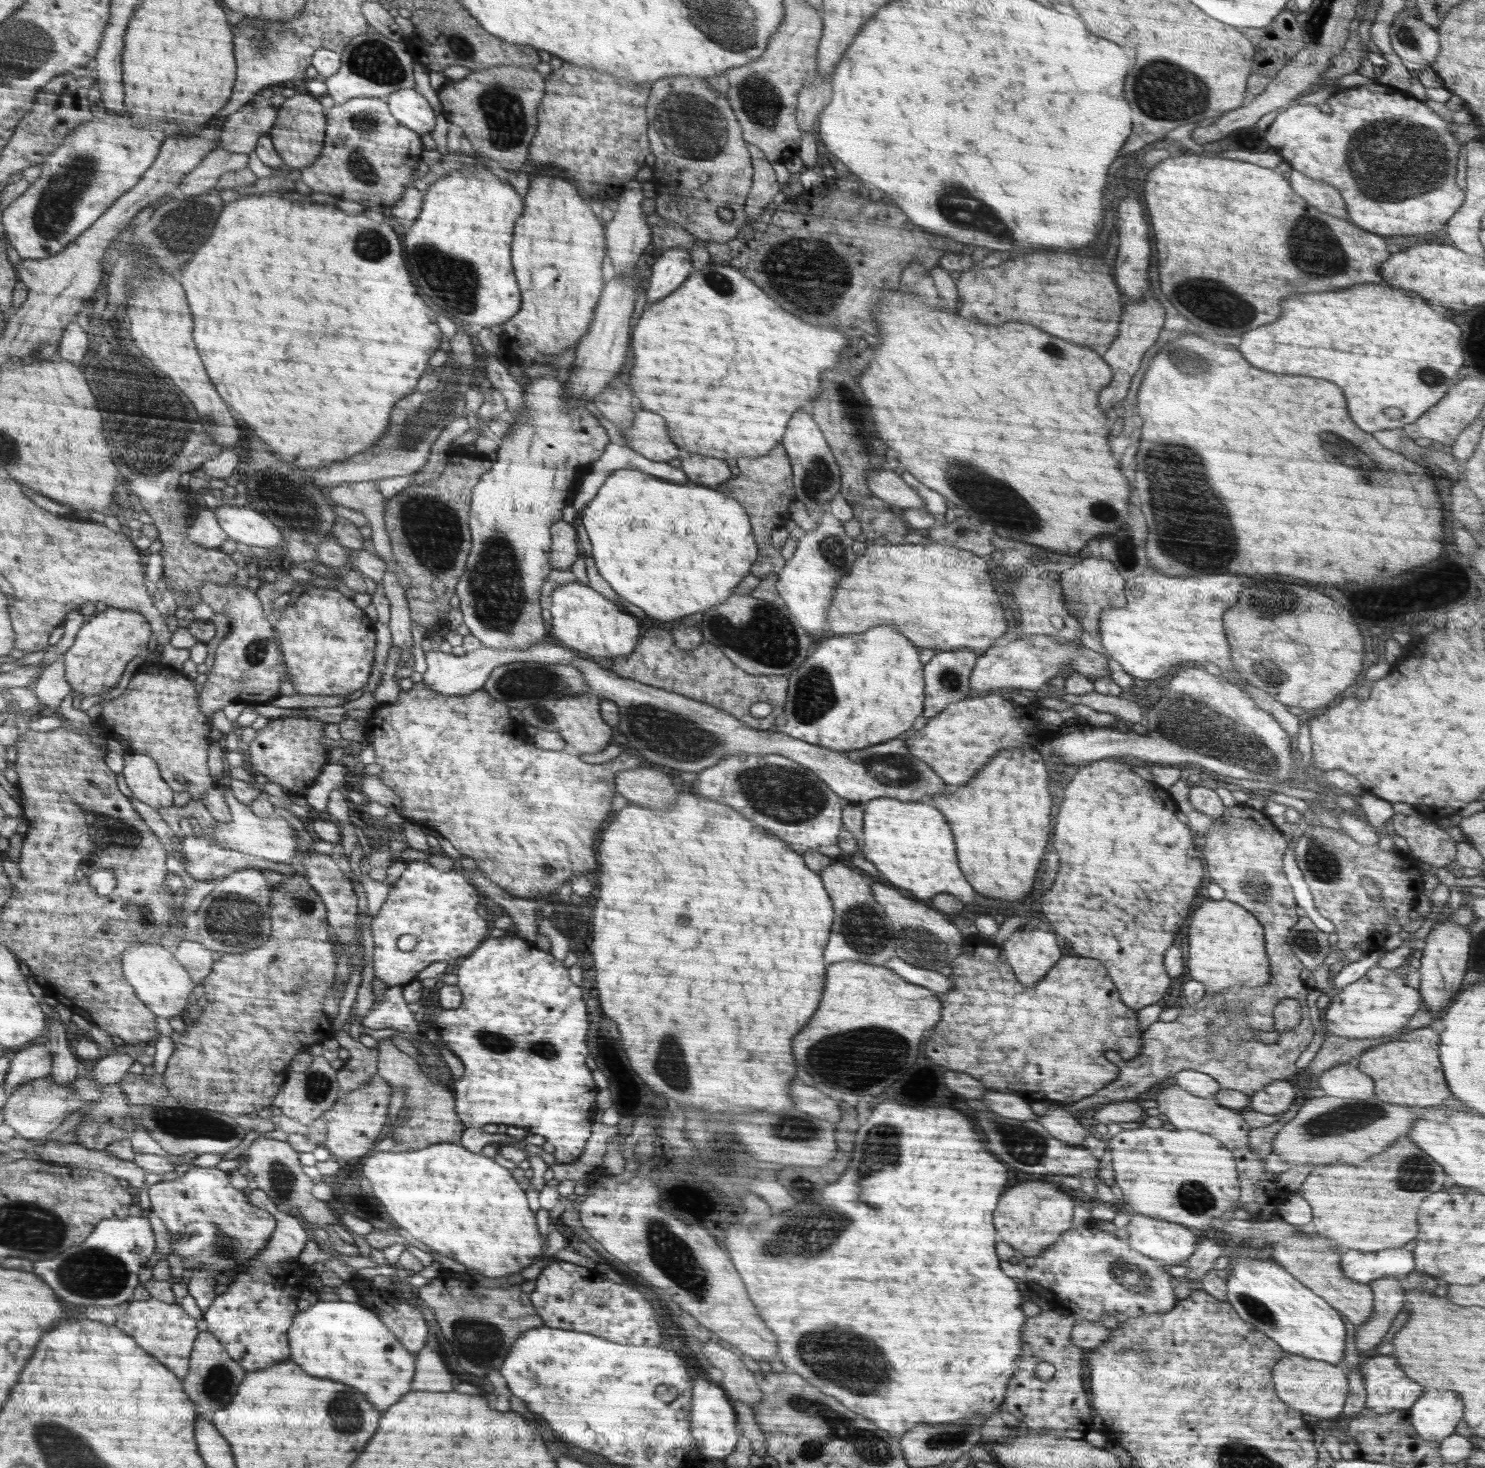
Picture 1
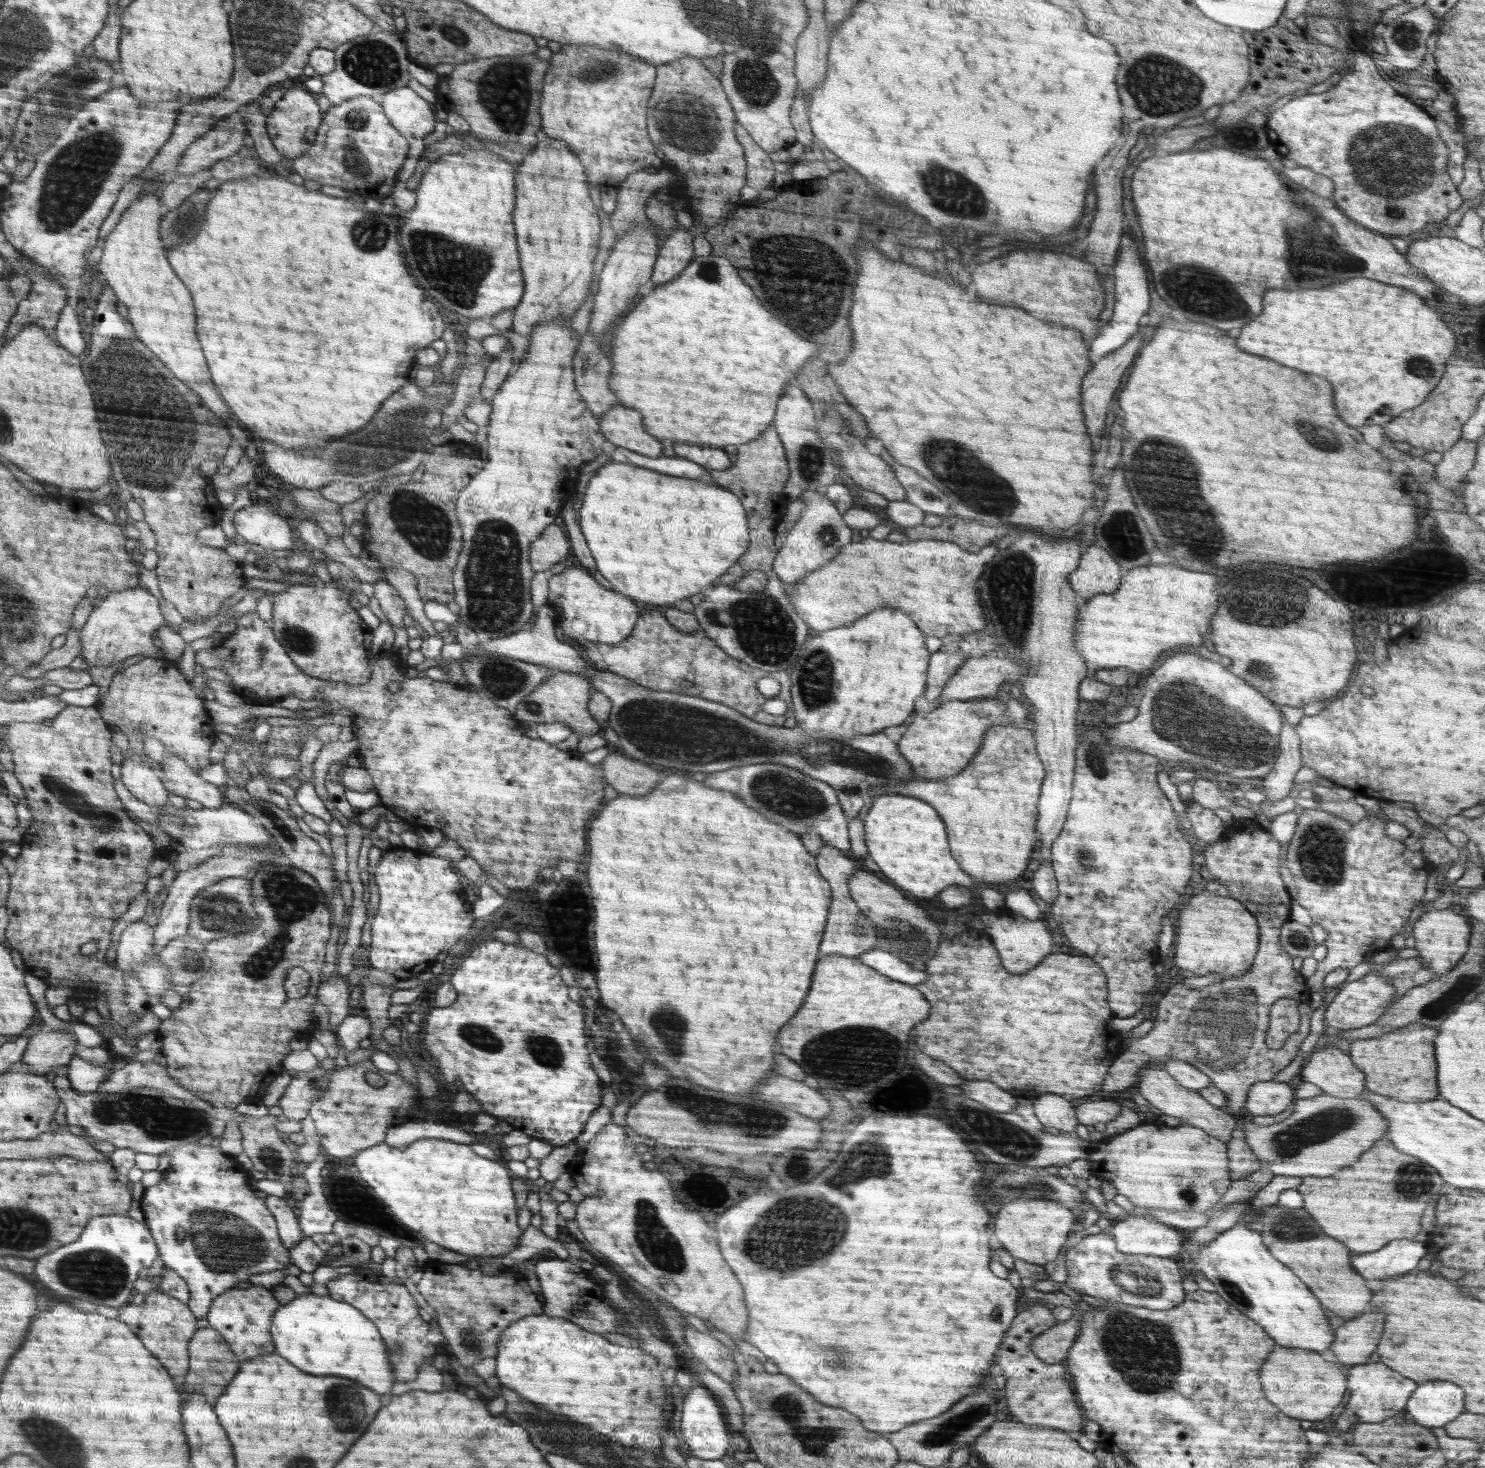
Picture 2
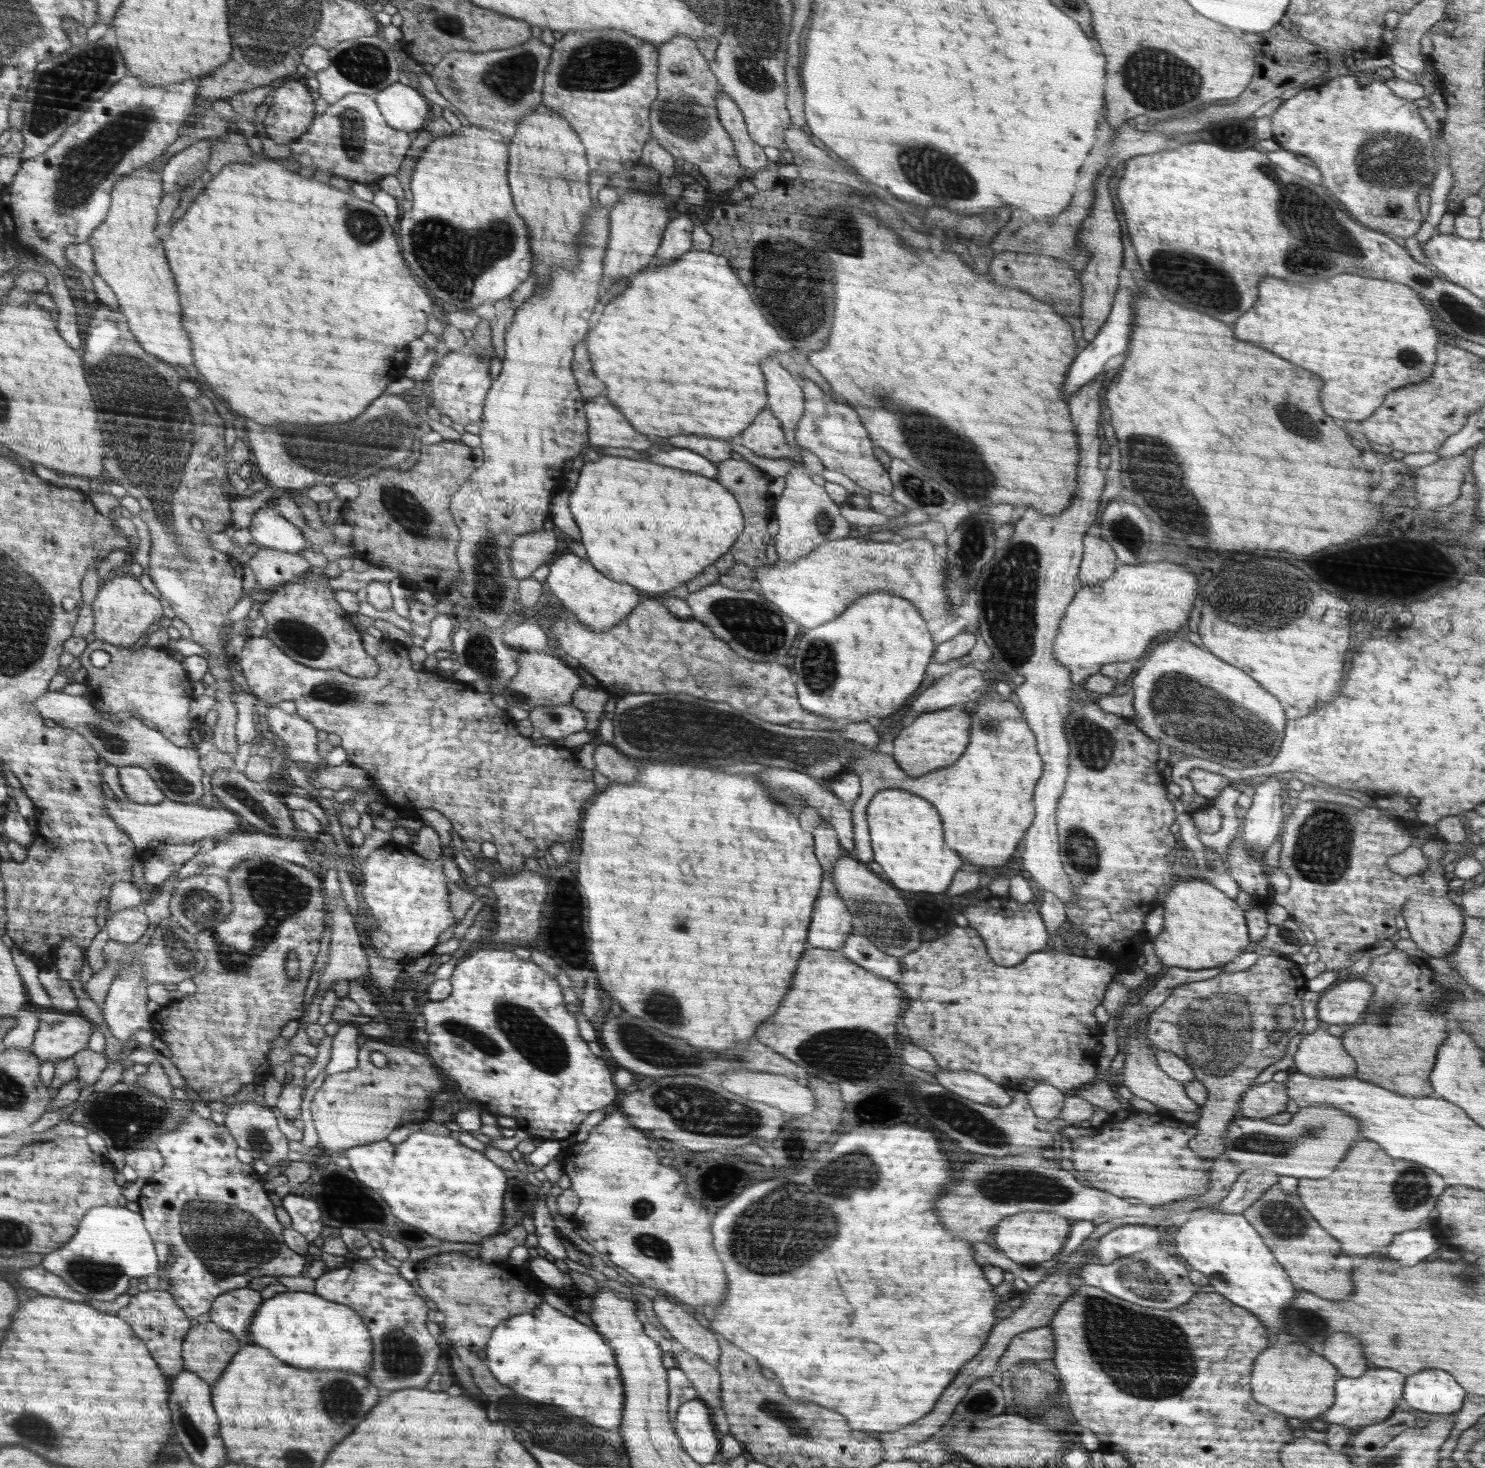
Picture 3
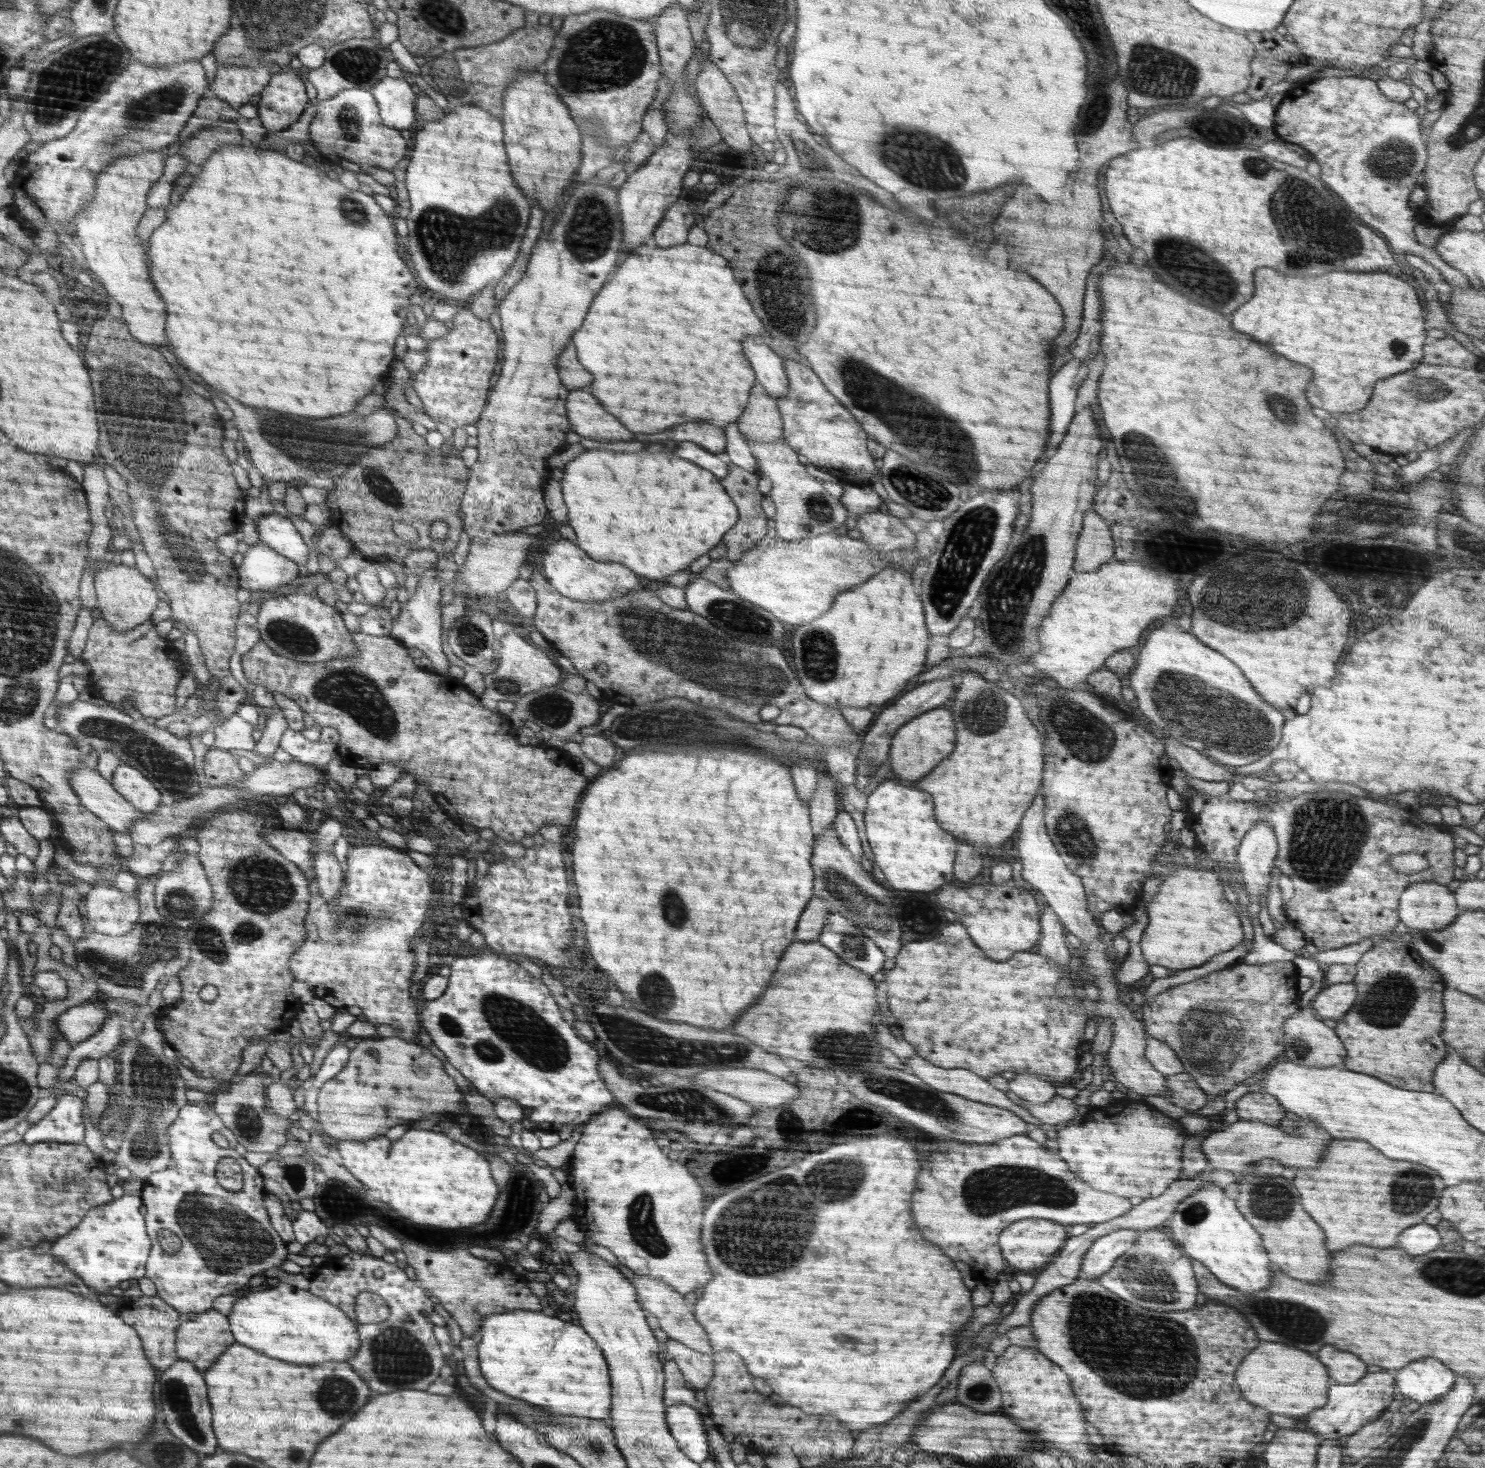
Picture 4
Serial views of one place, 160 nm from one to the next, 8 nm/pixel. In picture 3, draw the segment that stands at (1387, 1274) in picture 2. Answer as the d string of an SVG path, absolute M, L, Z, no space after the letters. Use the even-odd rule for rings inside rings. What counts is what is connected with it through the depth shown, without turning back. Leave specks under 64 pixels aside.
M1408 1230L1404 1234L1398 1234L1392 1244L1382 1252L1389 1260L1394 1260L1402 1266L1414 1266L1428 1254L1436 1252L1440 1248L1439 1238L1432 1230Z

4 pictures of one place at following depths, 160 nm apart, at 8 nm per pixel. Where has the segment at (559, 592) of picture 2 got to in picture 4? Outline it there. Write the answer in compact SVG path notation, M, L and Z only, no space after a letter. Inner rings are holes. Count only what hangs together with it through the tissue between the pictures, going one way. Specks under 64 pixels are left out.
M568 539L550 544L544 554L545 577L562 595L580 602L602 603L610 599L626 597L636 588L636 574L618 562L598 562L585 550Z

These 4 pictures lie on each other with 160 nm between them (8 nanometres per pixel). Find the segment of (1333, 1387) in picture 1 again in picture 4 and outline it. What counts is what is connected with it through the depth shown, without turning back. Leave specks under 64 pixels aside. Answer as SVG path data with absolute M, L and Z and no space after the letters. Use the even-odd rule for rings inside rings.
M1262 1342L1254 1352L1250 1352L1244 1358L1235 1374L1235 1381L1242 1390L1242 1396L1248 1402L1262 1406L1274 1414L1306 1416L1328 1402L1326 1396L1330 1385L1328 1370L1314 1356L1292 1346Z

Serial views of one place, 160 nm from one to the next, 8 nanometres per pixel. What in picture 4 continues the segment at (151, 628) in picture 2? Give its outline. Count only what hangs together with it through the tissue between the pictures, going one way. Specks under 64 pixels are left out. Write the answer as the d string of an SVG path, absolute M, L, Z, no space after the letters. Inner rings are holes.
M114 563L102 566L95 576L95 591L97 594L97 609L100 610L102 619L114 628L114 631L130 631L141 626L142 623L150 621L156 606L158 596L152 588L152 584L142 576L136 568L125 564L114 565Z

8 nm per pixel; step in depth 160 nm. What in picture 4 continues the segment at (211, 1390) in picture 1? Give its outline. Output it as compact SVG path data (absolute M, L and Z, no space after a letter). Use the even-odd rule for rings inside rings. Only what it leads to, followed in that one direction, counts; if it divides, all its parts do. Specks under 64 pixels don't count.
M218 1310L200 1313L196 1320L183 1319L176 1333L179 1359L188 1360L201 1372L208 1370L216 1358L234 1342L229 1318Z

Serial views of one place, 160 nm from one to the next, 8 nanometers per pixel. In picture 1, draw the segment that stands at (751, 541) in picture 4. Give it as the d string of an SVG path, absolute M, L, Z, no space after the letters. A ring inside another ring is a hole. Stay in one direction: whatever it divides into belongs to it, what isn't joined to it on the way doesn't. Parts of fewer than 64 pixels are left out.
M776 446L768 456L754 460L754 458L740 458L737 464L740 473L731 478L719 490L729 495L730 498L738 498L746 510L750 510L749 521L753 523L754 534L758 534L762 552L754 561L750 574L765 577L770 573L778 573L786 566L786 556L778 546L774 546L774 530L782 530L782 527L791 527L791 519L794 518L794 502L798 502L797 489L794 486L793 462L790 462L789 451L784 446Z

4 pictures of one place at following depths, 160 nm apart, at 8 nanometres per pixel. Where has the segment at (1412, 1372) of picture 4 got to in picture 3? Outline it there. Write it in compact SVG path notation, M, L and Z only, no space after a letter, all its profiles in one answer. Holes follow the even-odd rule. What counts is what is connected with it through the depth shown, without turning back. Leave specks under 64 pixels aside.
M1424 1369L1407 1377L1403 1407L1431 1414L1455 1414L1462 1408L1466 1394L1462 1385L1448 1372Z

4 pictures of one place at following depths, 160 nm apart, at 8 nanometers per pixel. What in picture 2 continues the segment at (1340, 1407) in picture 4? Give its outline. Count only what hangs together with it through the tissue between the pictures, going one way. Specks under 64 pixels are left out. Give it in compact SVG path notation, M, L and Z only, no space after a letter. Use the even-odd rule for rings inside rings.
M1372 1362L1349 1367L1347 1376L1345 1411L1352 1411L1360 1422L1377 1423L1404 1410L1408 1399L1419 1383L1402 1376L1382 1362Z

